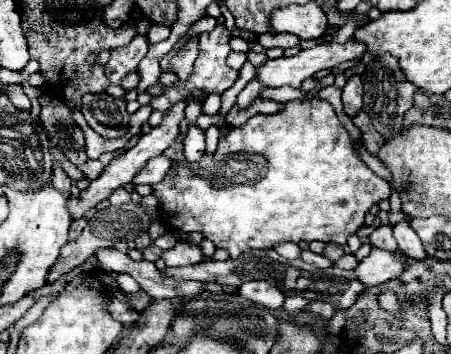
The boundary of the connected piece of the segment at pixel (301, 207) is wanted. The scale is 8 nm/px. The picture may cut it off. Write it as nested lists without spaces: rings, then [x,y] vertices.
[[[311,99],[311,101],[287,101],[281,111],[273,113],[273,115],[255,115],[251,117],[245,125],[241,127],[227,127],[227,135],[219,139],[217,151],[215,153],[203,153],[203,157],[197,163],[173,163],[171,169],[167,171],[165,179],[157,185],[153,185],[153,195],[159,201],[159,215],[161,221],[167,229],[171,231],[183,231],[183,233],[203,233],[205,239],[213,241],[213,245],[217,249],[225,249],[229,253],[231,259],[237,259],[239,255],[243,255],[245,251],[253,251],[253,249],[273,249],[277,243],[311,243],[311,241],[325,241],[325,243],[337,243],[337,245],[345,245],[347,237],[353,235],[365,221],[365,215],[369,213],[369,209],[373,205],[377,205],[383,199],[389,199],[391,195],[391,187],[385,179],[381,179],[379,175],[375,175],[357,155],[353,141],[349,139],[349,133],[345,131],[345,127],[341,125],[339,117],[335,115],[335,109],[331,107],[331,103],[321,101],[321,99]]]

